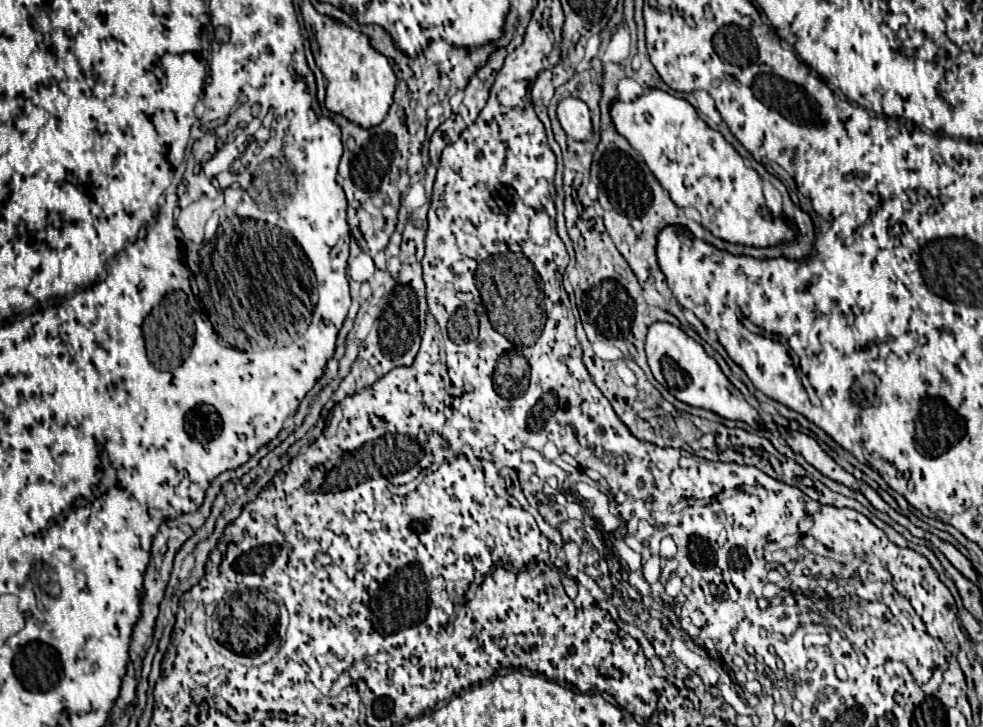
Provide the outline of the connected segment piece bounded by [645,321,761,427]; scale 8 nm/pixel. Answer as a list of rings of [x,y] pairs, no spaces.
[[[663,321],[649,325],[647,339],[645,339],[645,353],[653,377],[663,387],[667,387],[669,393],[679,401],[689,403],[693,407],[709,409],[725,419],[739,419],[749,423],[751,427],[761,427],[761,415],[745,401],[741,391],[723,375],[717,361],[711,359],[705,353],[705,349],[697,341],[693,341],[687,333],[683,333],[679,327]]]

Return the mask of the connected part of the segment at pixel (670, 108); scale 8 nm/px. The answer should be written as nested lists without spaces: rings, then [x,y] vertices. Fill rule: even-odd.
[[[647,89],[641,97],[637,97],[635,101],[629,101],[629,103],[625,103],[625,101],[621,101],[621,99],[615,99],[613,103],[611,103],[611,107],[609,107],[609,113],[611,113],[611,121],[613,121],[613,125],[615,125],[615,129],[617,129],[617,133],[619,135],[623,135],[627,141],[629,141],[629,145],[643,157],[643,161],[647,163],[647,167],[651,169],[651,173],[655,175],[655,179],[669,191],[669,195],[671,195],[671,199],[679,205],[679,207],[695,207],[699,213],[701,213],[701,223],[703,223],[703,227],[707,227],[715,237],[721,237],[721,239],[725,239],[725,241],[731,241],[731,243],[741,243],[741,245],[753,245],[753,247],[767,247],[767,245],[777,245],[777,243],[781,243],[781,241],[791,241],[793,237],[795,237],[795,229],[793,227],[789,227],[783,219],[773,219],[771,215],[769,215],[769,211],[767,211],[767,207],[765,207],[765,215],[763,215],[763,181],[761,181],[761,177],[757,175],[757,171],[755,169],[751,169],[751,167],[745,167],[745,163],[743,163],[743,159],[741,159],[741,155],[723,139],[723,135],[719,133],[719,131],[713,131],[699,115],[697,115],[697,111],[695,111],[695,107],[689,103],[689,101],[685,101],[685,99],[679,99],[679,97],[673,97],[673,95],[669,95],[669,93],[665,93],[665,91],[661,91],[661,89]]]

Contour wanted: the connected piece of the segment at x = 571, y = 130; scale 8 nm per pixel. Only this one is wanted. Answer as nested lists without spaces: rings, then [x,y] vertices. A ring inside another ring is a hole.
[[[567,97],[567,99],[559,101],[557,117],[559,117],[559,123],[565,129],[567,137],[571,137],[575,141],[587,141],[591,137],[589,107],[581,99]]]

